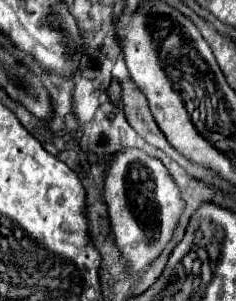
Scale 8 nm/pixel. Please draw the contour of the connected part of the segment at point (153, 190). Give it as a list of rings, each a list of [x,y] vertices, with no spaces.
[[[131,148],[125,154],[115,156],[107,170],[103,200],[109,208],[111,230],[119,250],[133,272],[143,272],[143,268],[147,268],[147,264],[155,260],[171,240],[181,216],[179,212],[183,212],[183,200],[177,184],[157,158]]]

